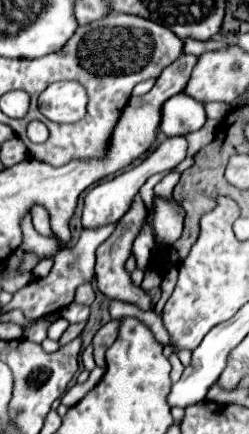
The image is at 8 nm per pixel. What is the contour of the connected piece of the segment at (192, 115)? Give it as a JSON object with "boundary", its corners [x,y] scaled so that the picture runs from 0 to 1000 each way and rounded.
{"boundary":[[[707,217],[675,226],[651,244],[643,304],[667,313],[731,313],[779,300],[803,300],[827,281],[819,240],[771,230],[763,221]]]}

